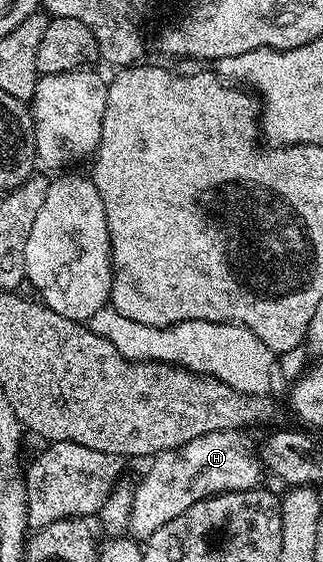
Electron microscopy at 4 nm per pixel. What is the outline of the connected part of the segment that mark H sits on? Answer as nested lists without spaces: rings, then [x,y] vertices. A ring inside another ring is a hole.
[[[218,430],[209,432],[205,436],[197,436],[185,444],[181,444],[172,450],[162,450],[160,454],[154,455],[150,459],[147,471],[143,474],[143,479],[133,490],[133,504],[127,517],[127,530],[136,539],[145,540],[161,528],[161,524],[169,524],[169,520],[174,520],[176,516],[181,516],[188,508],[193,508],[206,498],[212,498],[225,492],[245,492],[246,490],[256,489],[264,477],[265,471],[260,459],[251,451],[251,446],[247,443],[246,433],[237,430]]]

